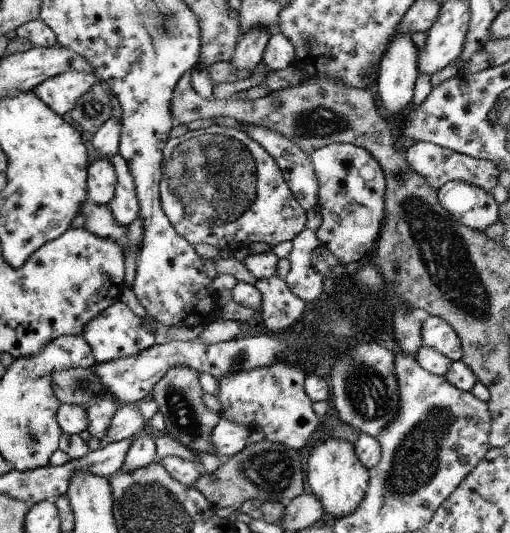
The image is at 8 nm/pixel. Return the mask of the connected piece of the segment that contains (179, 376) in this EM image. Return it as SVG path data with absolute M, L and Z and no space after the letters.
M187 367L170 368L164 377L155 383L151 394L164 416L168 432L174 439L196 453L215 454L211 444L211 432L214 432L215 426L220 421L220 413L207 410L203 404L201 398L204 390L199 385L199 373L196 370Z

